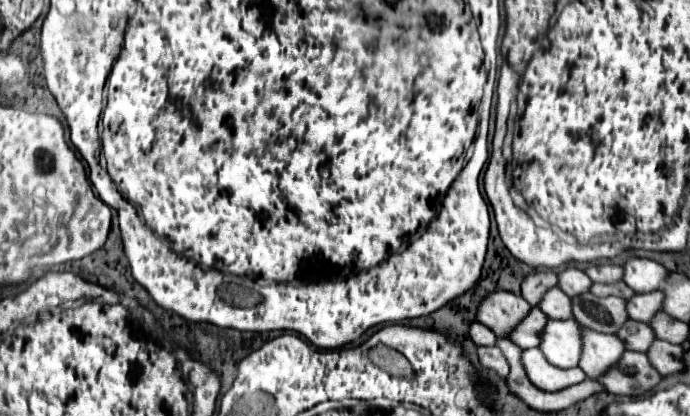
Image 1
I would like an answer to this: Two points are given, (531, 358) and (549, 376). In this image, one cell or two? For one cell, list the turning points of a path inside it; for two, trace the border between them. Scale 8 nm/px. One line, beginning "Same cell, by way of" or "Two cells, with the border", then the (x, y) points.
Same cell, by way of (538, 370)

